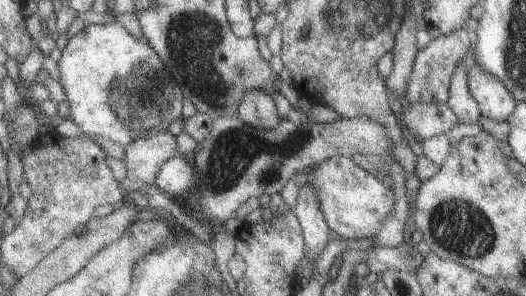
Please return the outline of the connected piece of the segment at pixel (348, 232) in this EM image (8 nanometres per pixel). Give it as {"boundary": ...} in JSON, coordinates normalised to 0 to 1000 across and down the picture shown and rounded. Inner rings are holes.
{"boundary":[[[658,524],[633,527],[605,564],[568,584],[563,615],[570,635],[578,625],[603,635],[629,774],[662,811],[715,797],[753,682],[745,635],[734,632],[713,588],[700,581],[669,530]]]}

